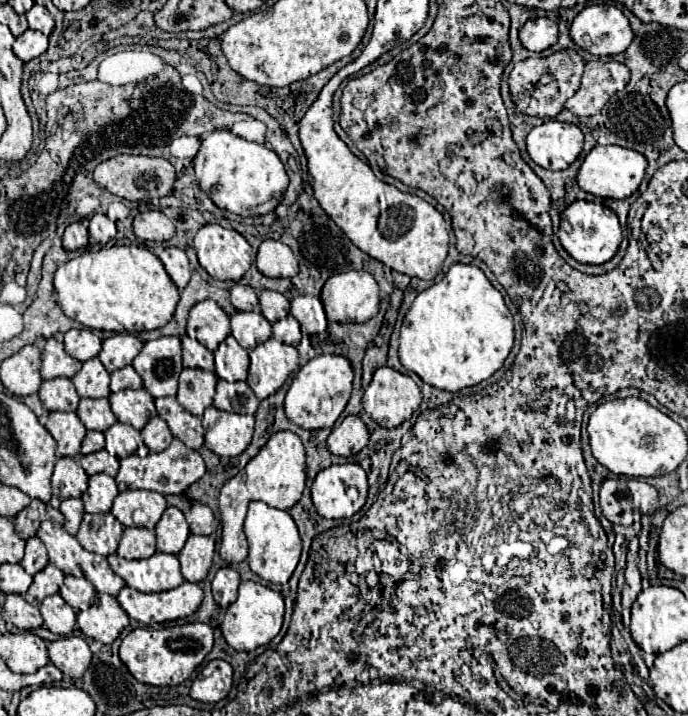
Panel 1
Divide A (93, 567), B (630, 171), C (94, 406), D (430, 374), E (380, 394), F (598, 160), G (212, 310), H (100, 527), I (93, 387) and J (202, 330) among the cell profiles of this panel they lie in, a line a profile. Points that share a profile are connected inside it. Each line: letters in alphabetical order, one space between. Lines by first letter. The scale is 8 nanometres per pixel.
A
B F
C
D
E
G J
H
I

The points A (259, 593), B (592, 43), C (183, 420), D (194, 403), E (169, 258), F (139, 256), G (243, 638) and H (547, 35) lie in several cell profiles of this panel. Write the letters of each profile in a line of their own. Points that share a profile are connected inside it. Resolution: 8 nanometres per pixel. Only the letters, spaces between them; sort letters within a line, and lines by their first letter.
A G
B
C
D
E
F
H

